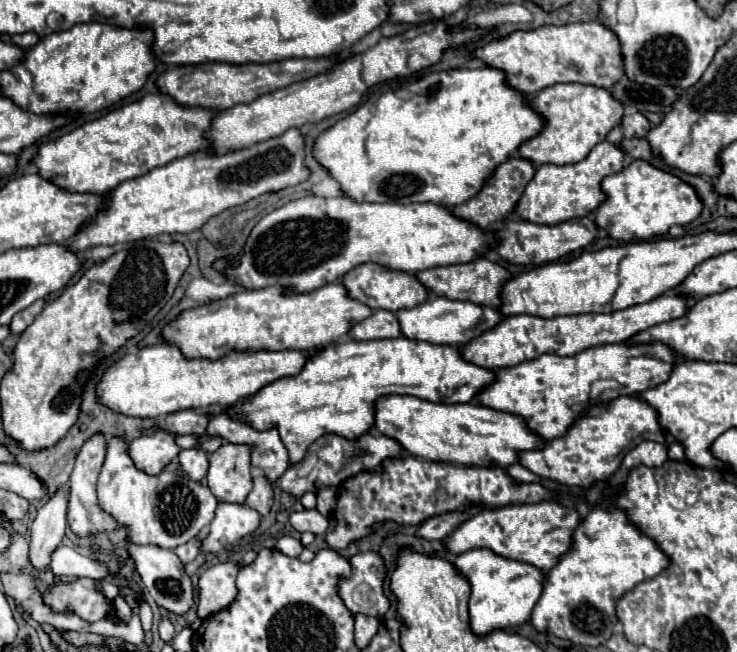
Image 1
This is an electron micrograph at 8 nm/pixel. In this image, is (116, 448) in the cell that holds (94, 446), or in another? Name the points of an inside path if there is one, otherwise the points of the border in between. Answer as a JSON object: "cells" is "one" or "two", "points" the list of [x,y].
{"cells":"two","points":[[108,435],[105,462],[98,476],[97,497],[101,507],[108,511],[113,516],[113,519],[116,519],[122,525],[122,528]]}

